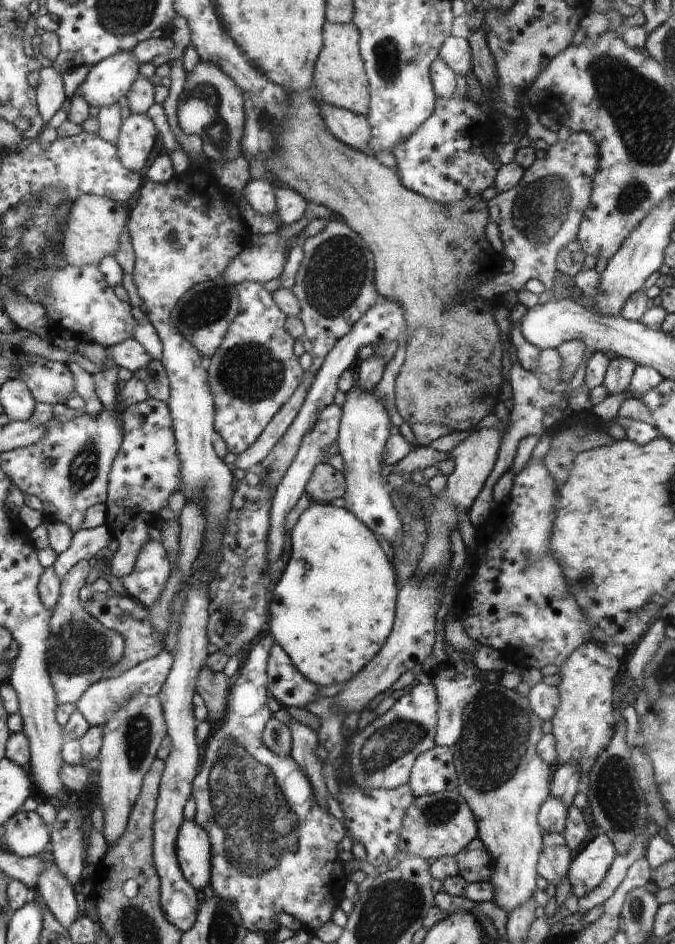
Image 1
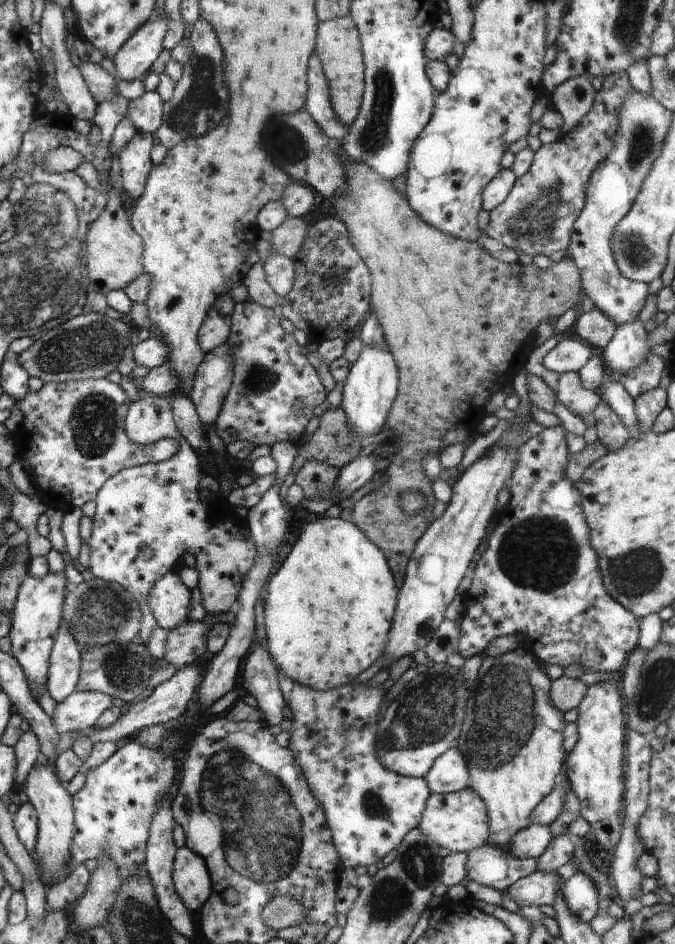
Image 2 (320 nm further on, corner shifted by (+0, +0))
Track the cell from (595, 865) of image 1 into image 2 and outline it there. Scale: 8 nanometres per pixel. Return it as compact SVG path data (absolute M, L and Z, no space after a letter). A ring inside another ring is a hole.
M582 871L576 873L564 882L561 888L561 895L564 897L569 911L576 915L582 922L589 922L597 915L598 891L589 875Z

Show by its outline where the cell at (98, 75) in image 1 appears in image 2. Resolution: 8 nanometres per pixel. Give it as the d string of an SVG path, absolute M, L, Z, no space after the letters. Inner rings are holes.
M158 9L158 14L146 21L146 26L142 25L142 30L138 34L133 34L130 42L125 42L122 48L113 58L116 68L117 80L138 79L140 74L144 74L158 54L162 52L162 38L166 36L170 17L165 9Z

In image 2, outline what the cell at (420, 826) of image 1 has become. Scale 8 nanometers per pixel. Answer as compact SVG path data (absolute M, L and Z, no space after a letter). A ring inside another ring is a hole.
M469 787L455 793L432 793L426 801L418 827L436 844L448 848L452 853L469 853L490 843L489 818L485 802Z

